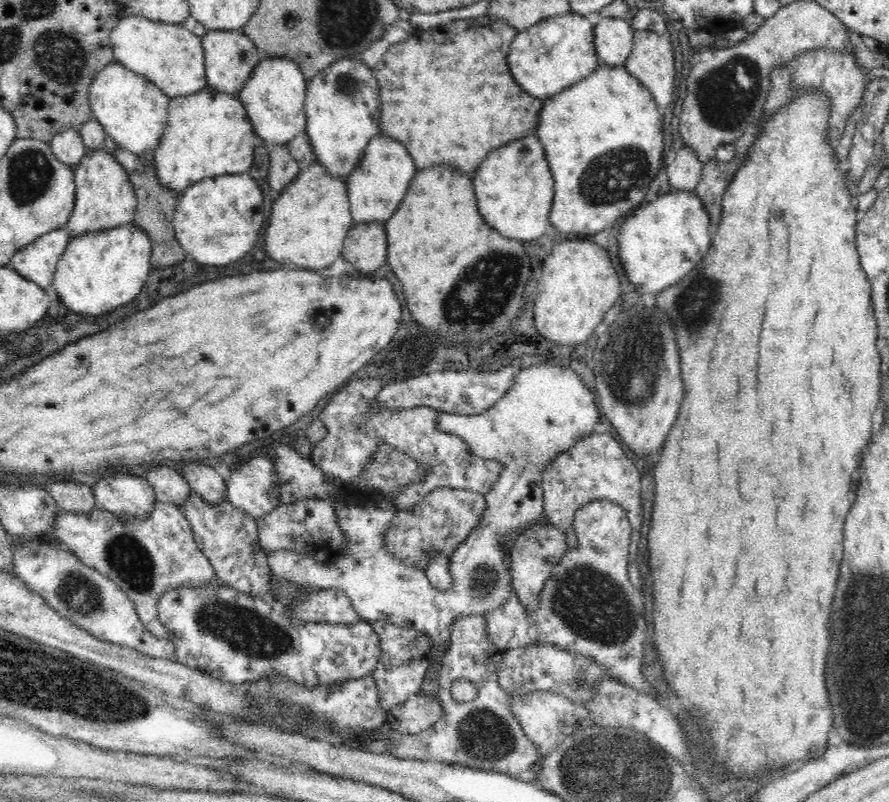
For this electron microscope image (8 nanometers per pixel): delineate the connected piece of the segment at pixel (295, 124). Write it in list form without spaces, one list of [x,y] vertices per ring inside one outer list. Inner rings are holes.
[[[269,57],[260,61],[251,72],[246,85],[237,93],[238,100],[245,108],[254,132],[269,150],[276,146],[287,146],[305,130],[305,99],[308,80],[295,62],[288,58]]]

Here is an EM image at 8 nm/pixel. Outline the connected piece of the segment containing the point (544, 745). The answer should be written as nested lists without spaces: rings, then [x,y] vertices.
[[[534,692],[534,694],[530,694],[530,698],[520,698],[512,695],[510,705],[512,705],[512,711],[519,719],[526,736],[534,743],[534,746],[537,746],[537,757],[534,764],[529,766],[530,774],[532,774],[532,778],[537,784],[539,784],[537,779],[538,772],[542,768],[542,760],[546,756],[550,756],[562,744],[566,736],[574,734],[581,727],[595,725],[591,712],[586,707],[574,704],[563,696],[550,692]]]

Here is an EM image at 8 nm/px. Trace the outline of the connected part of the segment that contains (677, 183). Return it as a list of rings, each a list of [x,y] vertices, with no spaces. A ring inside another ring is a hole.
[[[683,147],[670,155],[665,168],[672,190],[693,192],[700,180],[703,165],[688,147]]]

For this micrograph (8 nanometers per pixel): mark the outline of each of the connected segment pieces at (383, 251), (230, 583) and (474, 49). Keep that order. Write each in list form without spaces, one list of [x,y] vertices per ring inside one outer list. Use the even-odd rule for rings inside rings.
[[[386,222],[356,225],[344,239],[342,258],[360,274],[380,270],[387,259]]]
[[[194,494],[189,497],[183,514],[191,524],[197,547],[211,562],[222,585],[250,598],[269,596],[272,577],[267,564],[268,553],[261,545],[260,527],[255,520],[234,508],[228,500],[218,507],[210,507]]]
[[[482,16],[456,19],[444,28],[430,29],[429,31],[416,30],[406,40],[390,43],[386,47],[384,54],[381,56],[381,61],[372,69],[379,85],[379,99],[381,102],[380,132],[382,135],[393,138],[396,142],[400,142],[402,146],[406,147],[418,171],[428,170],[428,168],[434,168],[434,166],[449,166],[449,170],[454,170],[457,174],[472,176],[490,152],[498,150],[502,146],[514,142],[514,140],[526,138],[526,136],[530,136],[530,134],[535,132],[543,99],[530,96],[516,85],[507,67],[506,55],[508,54],[510,43],[514,40],[516,34],[517,31],[502,20],[492,22],[486,16]]]

